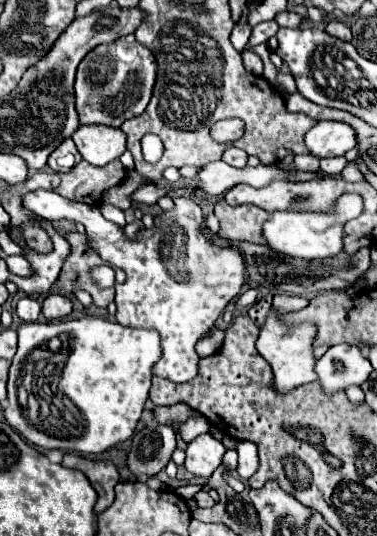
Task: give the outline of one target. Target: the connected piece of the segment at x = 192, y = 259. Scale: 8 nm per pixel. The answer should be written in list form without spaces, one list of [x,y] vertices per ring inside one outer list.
[[[31,191],[23,195],[21,199],[23,207],[29,209],[35,215],[41,215],[49,221],[59,219],[71,219],[85,225],[89,245],[109,263],[115,267],[121,267],[127,273],[127,281],[123,285],[115,285],[115,305],[117,305],[117,323],[125,327],[141,327],[141,329],[155,329],[161,337],[161,359],[153,367],[153,375],[165,377],[175,383],[185,383],[197,375],[197,361],[199,355],[195,353],[195,343],[199,337],[203,337],[217,321],[217,317],[223,313],[225,305],[239,295],[241,285],[245,281],[245,267],[243,257],[237,249],[221,249],[215,247],[211,241],[207,241],[199,233],[199,225],[203,225],[201,207],[190,197],[177,197],[174,199],[175,209],[171,213],[161,213],[155,219],[155,225],[151,229],[139,231],[135,241],[129,241],[123,237],[121,227],[107,221],[97,207],[87,207],[85,203],[75,203],[69,199],[63,199],[55,191]]]

